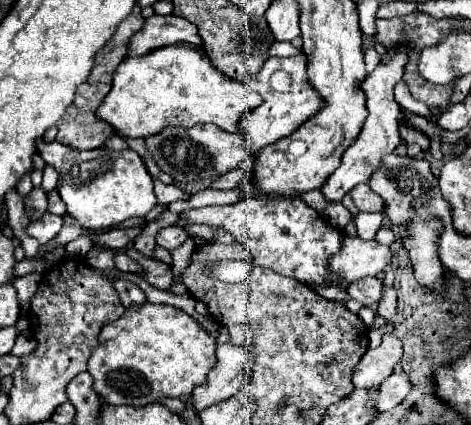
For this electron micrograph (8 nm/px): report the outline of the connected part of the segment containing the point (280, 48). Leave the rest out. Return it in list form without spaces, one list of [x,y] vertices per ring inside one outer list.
[[[274,42],[270,46],[270,56],[298,56],[298,54],[302,54],[302,50],[292,46],[290,42]]]

